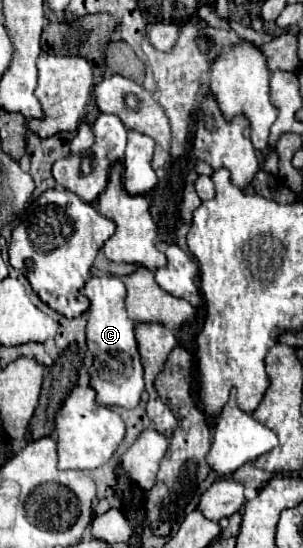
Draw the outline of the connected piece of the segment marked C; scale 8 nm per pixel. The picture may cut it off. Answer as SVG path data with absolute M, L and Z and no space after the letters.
M91 277L85 287L83 295L89 297L91 307L87 311L87 353L83 365L89 369L91 387L97 391L99 405L119 405L131 409L139 403L143 385L143 365L137 351L135 341L135 321L127 315L125 309L125 285L119 277Z

